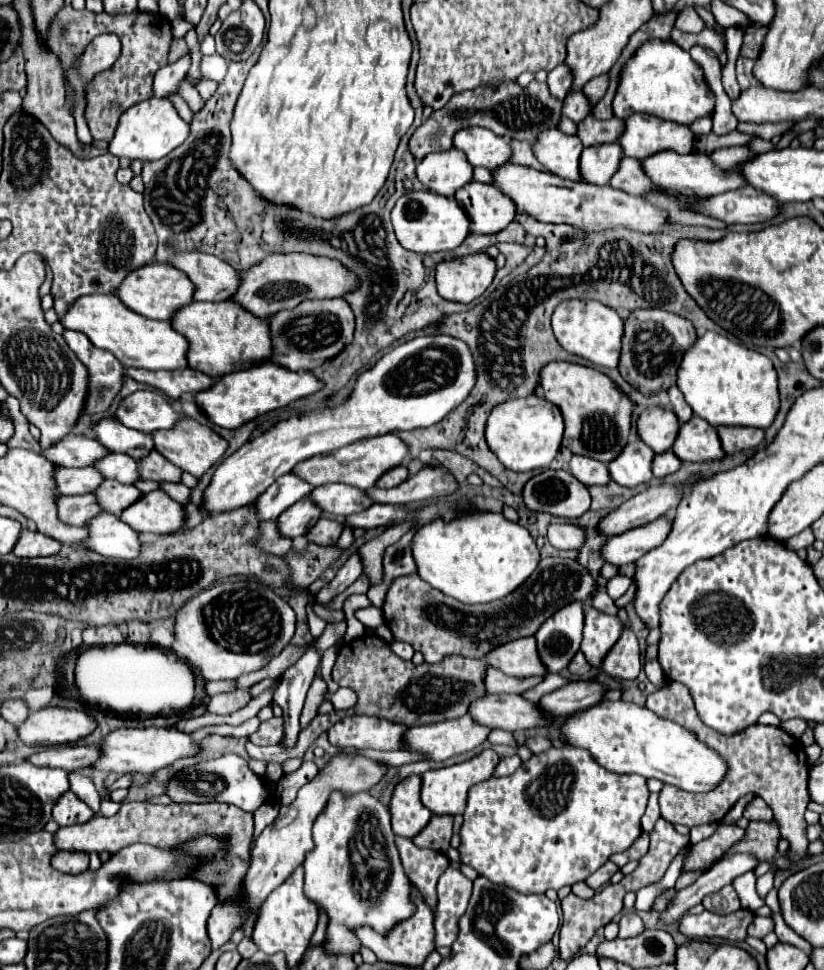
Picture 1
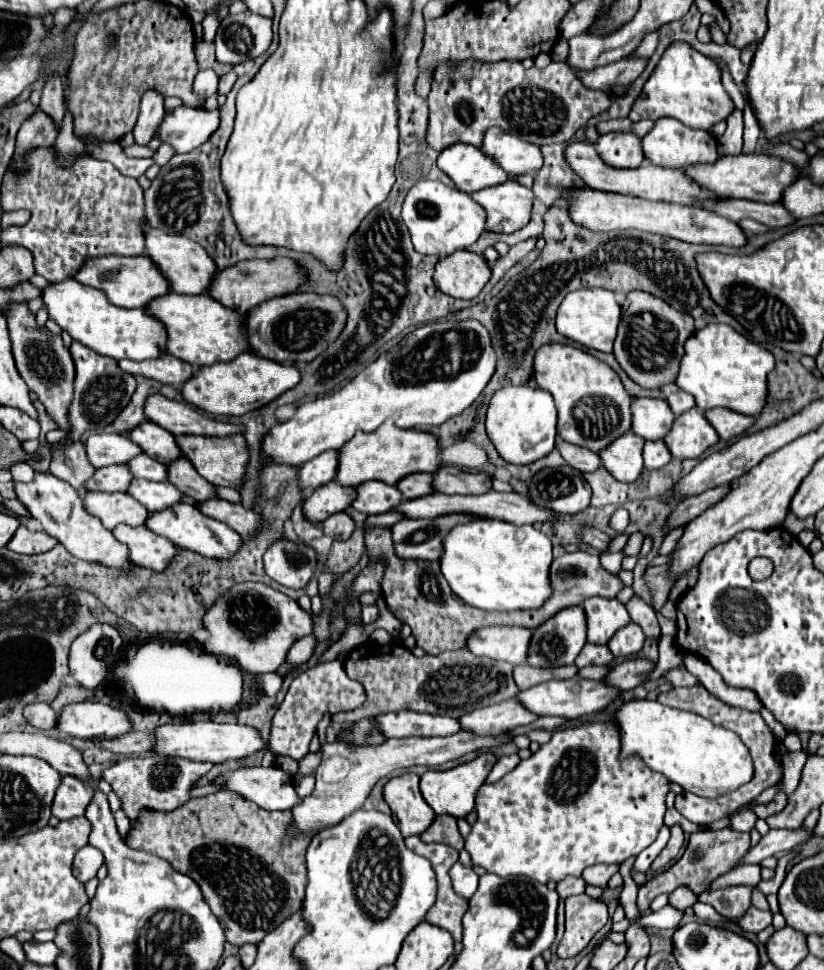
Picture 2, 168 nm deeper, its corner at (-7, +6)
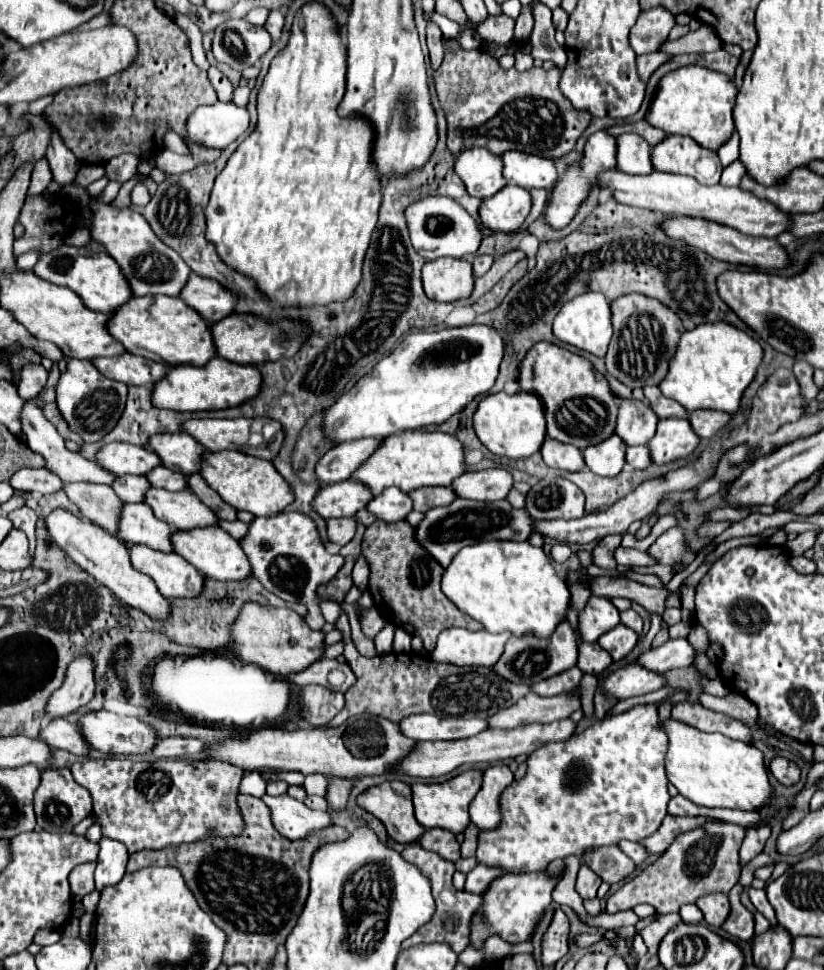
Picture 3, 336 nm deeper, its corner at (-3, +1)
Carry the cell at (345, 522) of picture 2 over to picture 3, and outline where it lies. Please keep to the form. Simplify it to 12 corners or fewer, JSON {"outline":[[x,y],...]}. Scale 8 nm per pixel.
{"outline":[[353,517],[329,519],[329,541],[347,545],[355,535]]}

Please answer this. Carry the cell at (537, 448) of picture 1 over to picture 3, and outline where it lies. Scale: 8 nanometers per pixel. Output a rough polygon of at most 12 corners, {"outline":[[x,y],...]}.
{"outline":[[531,393],[487,395],[473,427],[495,455],[527,459],[545,441]]}

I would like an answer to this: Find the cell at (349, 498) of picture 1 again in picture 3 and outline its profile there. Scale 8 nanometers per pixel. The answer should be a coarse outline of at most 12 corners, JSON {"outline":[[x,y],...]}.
{"outline":[[387,487],[367,503],[377,519],[395,523],[411,509],[409,495]]}

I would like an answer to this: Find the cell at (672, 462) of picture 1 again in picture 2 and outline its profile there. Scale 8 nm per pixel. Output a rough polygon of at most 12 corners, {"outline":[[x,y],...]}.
{"outline":[[645,442],[645,468],[661,468],[671,460],[667,446]]}

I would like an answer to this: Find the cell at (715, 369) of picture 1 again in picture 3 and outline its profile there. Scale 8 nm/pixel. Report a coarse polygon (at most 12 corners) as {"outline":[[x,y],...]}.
{"outline":[[729,323],[681,335],[659,389],[733,415],[761,345]]}

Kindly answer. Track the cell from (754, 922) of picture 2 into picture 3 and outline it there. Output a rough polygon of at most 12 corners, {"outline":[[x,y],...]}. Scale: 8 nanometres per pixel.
{"outline":[[743,885],[729,891],[731,913],[723,929],[749,941],[753,937],[755,919],[747,911],[739,895]]}

